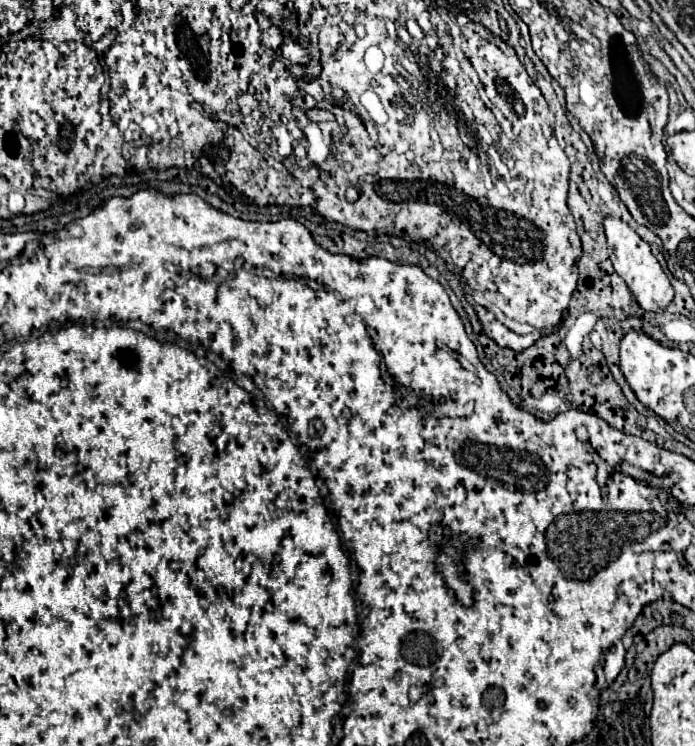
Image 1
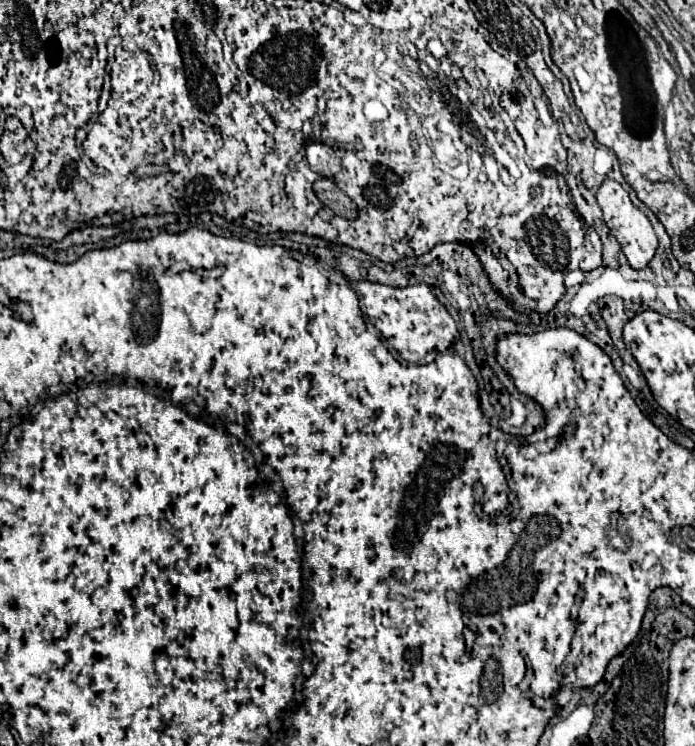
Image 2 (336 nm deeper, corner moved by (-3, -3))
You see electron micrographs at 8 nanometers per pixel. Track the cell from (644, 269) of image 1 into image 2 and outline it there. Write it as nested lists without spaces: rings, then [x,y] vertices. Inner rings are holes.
[[[613,179],[601,183],[601,187],[597,191],[597,203],[599,203],[601,211],[603,211],[603,217],[605,217],[607,227],[611,229],[611,233],[621,243],[621,249],[623,249],[629,265],[633,269],[645,269],[649,265],[649,261],[653,259],[655,249],[657,249],[657,235],[655,235],[653,225],[647,219],[647,215],[631,203],[629,193],[621,187],[621,183],[617,183]]]

